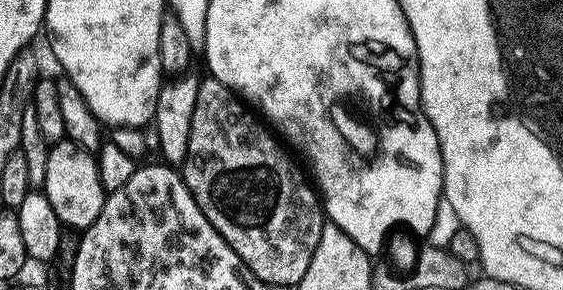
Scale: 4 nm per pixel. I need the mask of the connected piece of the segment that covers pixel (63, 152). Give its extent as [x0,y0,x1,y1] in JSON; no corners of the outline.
[40,141,104,229]

